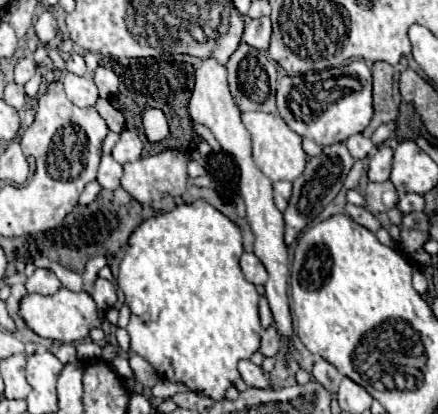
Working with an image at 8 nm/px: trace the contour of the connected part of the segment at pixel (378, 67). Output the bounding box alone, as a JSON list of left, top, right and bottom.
[363,57,407,135]

